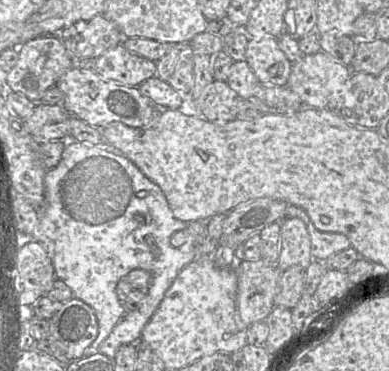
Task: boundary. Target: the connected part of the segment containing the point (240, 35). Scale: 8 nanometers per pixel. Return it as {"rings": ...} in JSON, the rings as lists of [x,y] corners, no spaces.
{"rings":[[[227,16],[215,20],[207,20],[206,32],[222,38],[222,50],[234,62],[245,60],[247,45],[250,37],[244,26],[238,26]]]}

